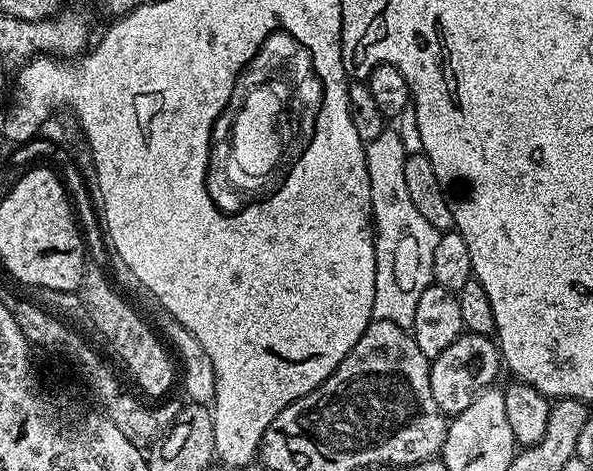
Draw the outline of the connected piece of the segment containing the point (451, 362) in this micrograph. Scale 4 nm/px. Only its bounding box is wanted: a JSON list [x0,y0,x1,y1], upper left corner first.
[429,331,503,415]

